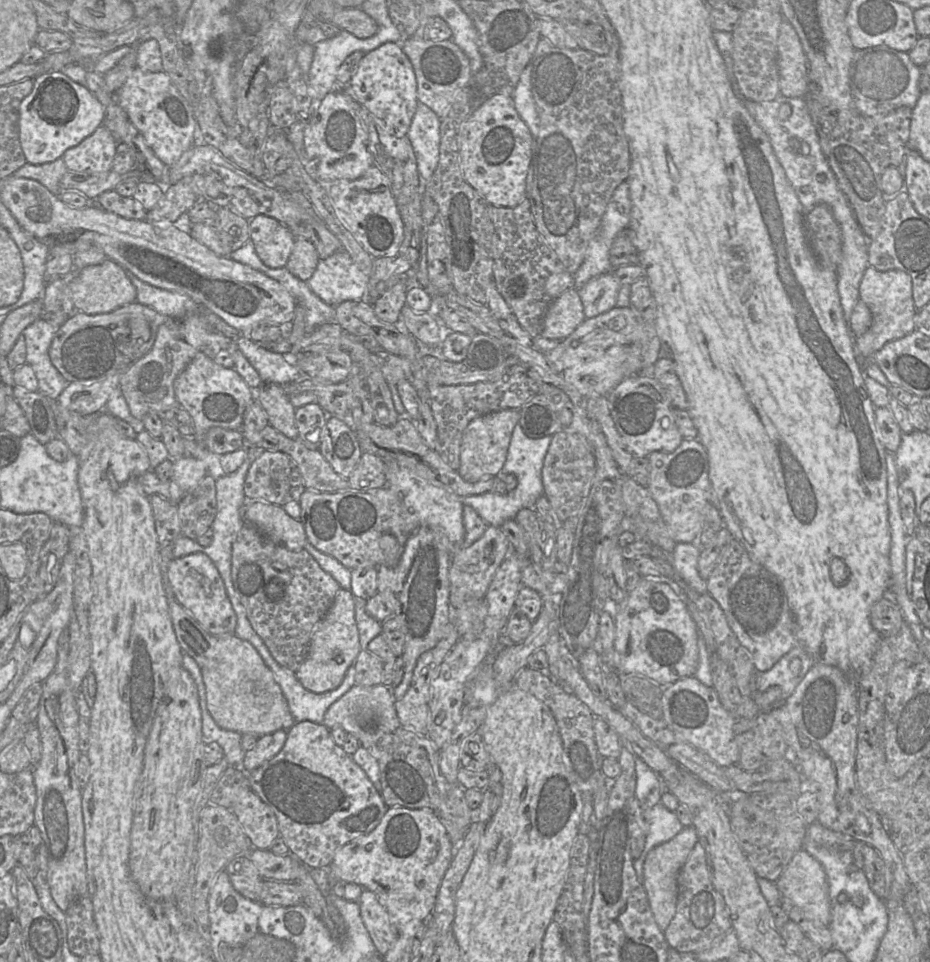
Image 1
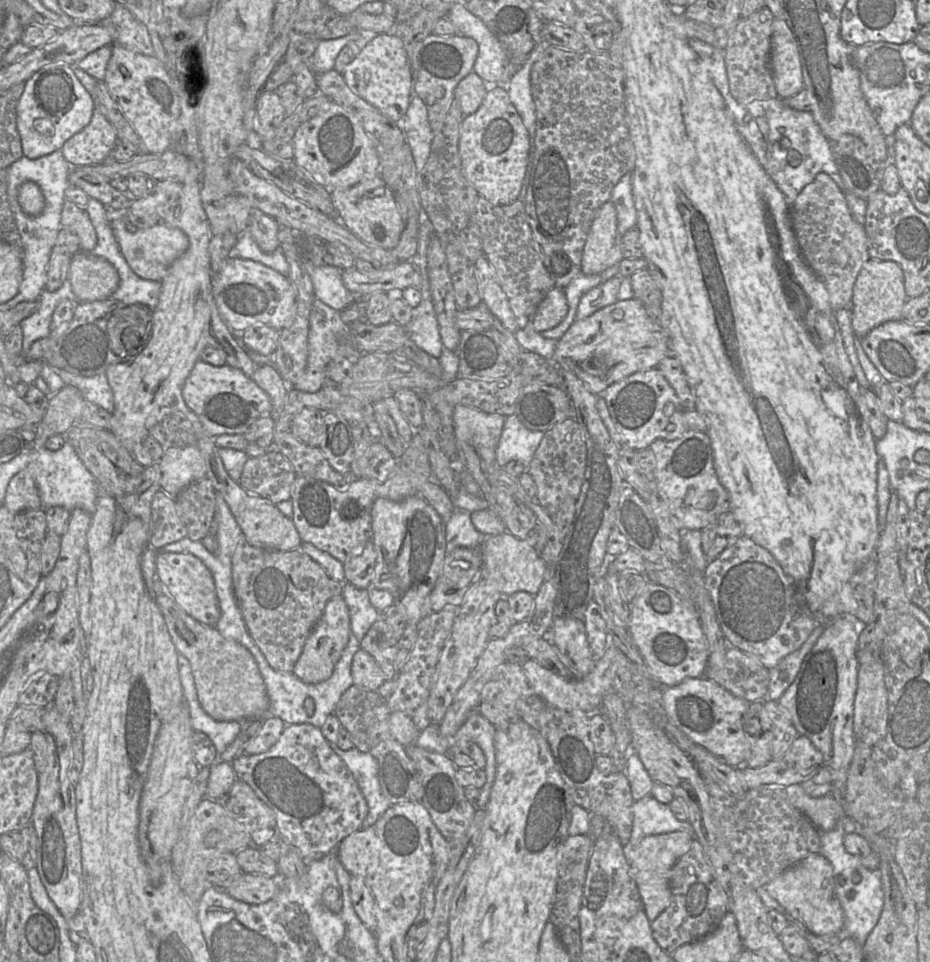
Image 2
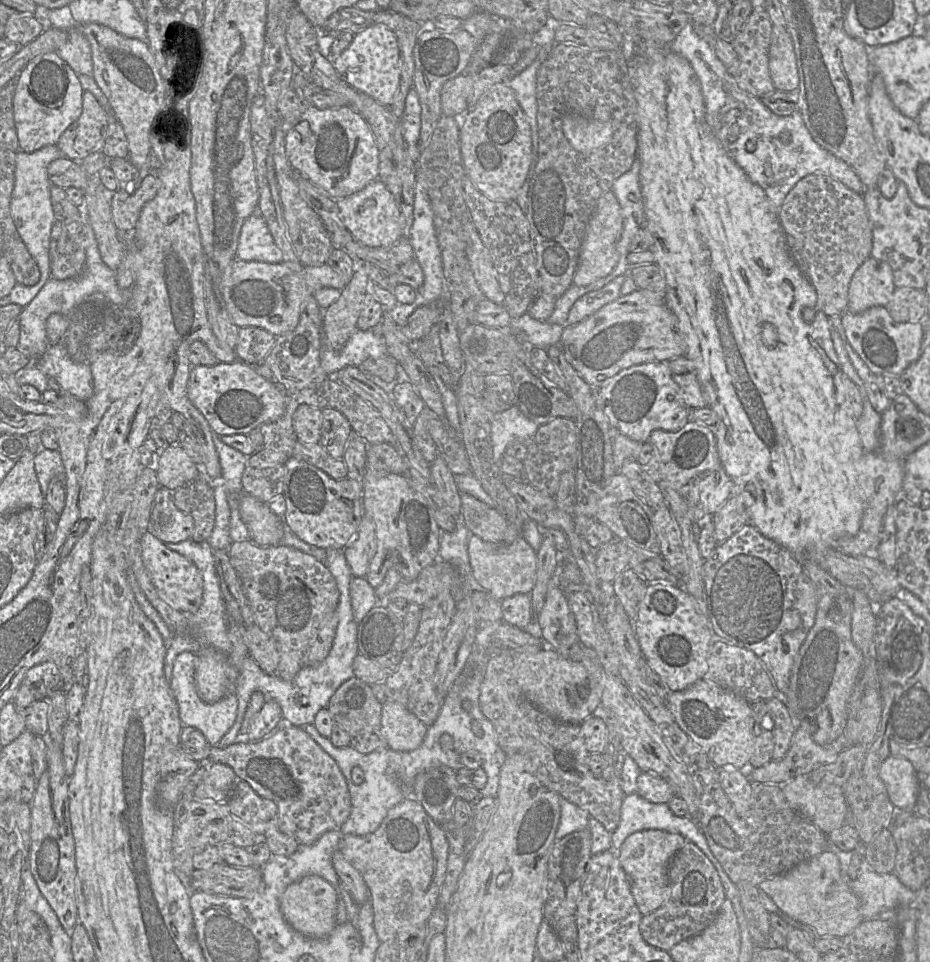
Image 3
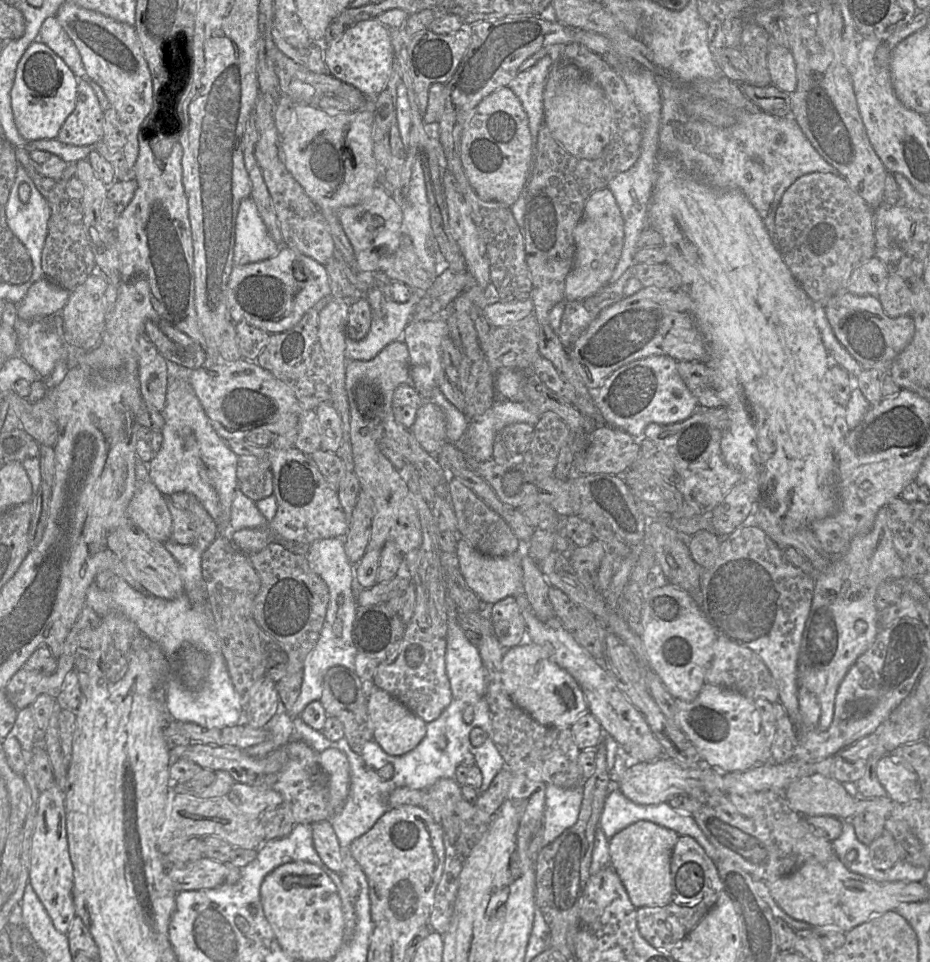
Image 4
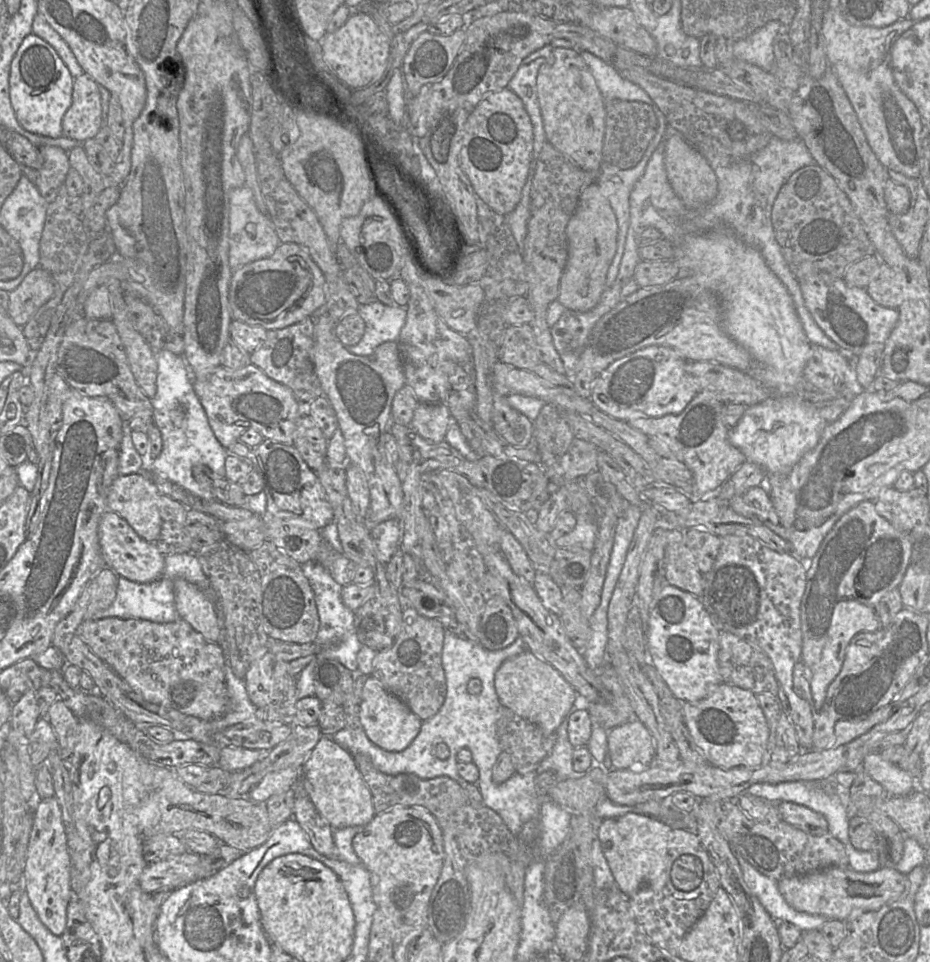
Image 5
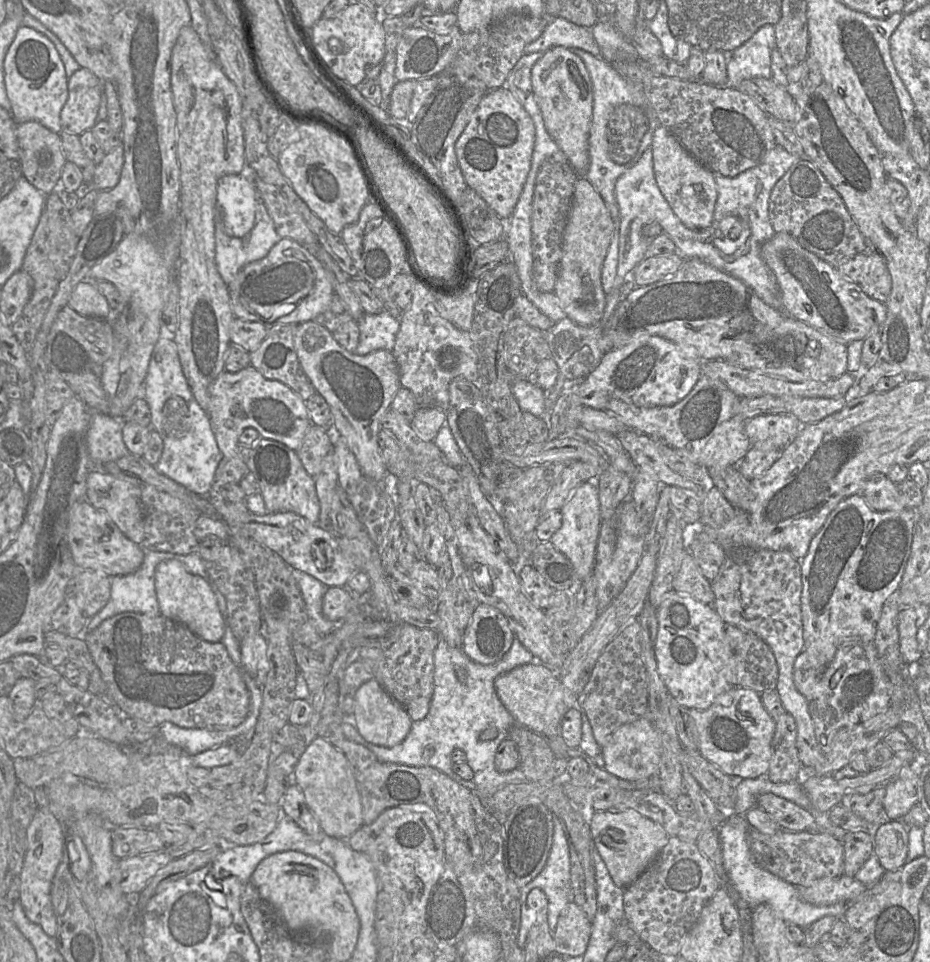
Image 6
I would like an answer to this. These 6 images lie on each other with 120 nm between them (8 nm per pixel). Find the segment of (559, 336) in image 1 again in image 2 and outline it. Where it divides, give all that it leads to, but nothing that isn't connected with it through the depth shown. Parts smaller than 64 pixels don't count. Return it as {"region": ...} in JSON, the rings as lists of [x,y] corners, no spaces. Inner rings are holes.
{"region":[[[550,289],[537,306],[532,317],[532,325],[537,332],[557,326],[566,316],[568,305],[564,289]]]}

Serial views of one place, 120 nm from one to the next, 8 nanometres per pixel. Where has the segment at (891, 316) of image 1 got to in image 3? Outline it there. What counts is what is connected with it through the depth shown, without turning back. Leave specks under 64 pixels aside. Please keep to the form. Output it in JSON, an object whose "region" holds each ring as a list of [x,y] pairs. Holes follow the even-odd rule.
{"region":[[[872,256],[854,272],[848,289],[848,311],[861,313],[874,306],[886,306],[896,286],[890,265]]]}

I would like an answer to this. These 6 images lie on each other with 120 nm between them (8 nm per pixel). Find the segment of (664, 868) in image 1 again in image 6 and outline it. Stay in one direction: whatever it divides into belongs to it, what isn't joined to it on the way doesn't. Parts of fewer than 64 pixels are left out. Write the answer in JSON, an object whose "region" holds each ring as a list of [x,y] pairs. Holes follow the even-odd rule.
{"region":[[[610,808],[589,815],[593,844],[603,859],[617,887],[626,889],[656,859],[669,835],[661,825],[633,809]]]}

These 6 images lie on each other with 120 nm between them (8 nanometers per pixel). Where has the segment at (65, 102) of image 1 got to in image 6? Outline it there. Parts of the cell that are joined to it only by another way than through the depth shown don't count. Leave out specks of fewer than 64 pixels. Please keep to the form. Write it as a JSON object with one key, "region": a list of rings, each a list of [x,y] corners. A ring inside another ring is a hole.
{"region":[[[20,26],[4,59],[4,82],[17,123],[37,121],[60,134],[60,112],[68,98],[68,77],[54,44],[36,30]]]}

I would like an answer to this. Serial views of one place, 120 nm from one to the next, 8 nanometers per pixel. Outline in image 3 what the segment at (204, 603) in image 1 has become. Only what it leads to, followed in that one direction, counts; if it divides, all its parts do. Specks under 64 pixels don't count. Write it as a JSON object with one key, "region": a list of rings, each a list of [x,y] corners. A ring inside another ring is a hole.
{"region":[[[149,531],[141,537],[141,548],[143,563],[160,596],[174,609],[194,614],[203,598],[203,579],[197,567],[183,555],[168,549]]]}

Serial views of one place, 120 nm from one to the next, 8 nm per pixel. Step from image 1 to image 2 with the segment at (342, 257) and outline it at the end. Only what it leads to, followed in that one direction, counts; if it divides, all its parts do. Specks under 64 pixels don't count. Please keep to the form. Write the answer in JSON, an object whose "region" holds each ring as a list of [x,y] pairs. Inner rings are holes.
{"region":[[[327,264],[309,268],[315,298],[339,311],[345,309],[356,298],[361,297],[356,296],[344,286],[342,271]]]}

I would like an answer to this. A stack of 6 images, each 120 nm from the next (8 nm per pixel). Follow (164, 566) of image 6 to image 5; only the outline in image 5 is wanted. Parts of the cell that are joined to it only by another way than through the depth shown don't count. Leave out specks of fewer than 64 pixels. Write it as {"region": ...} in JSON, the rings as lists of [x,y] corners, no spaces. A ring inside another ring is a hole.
{"region":[[[182,578],[175,579],[173,590],[179,618],[206,640],[219,643],[221,629],[211,601],[197,586]]]}

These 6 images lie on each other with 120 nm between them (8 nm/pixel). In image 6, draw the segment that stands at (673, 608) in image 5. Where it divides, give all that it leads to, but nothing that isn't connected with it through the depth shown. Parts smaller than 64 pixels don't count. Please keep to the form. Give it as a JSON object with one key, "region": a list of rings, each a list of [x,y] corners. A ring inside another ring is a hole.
{"region":[[[674,590],[666,593],[655,610],[658,629],[654,645],[658,674],[663,680],[669,694],[688,710],[693,708],[705,710],[714,699],[733,687],[725,678],[726,640],[725,623],[718,616],[712,605],[704,604],[690,595],[680,594]]]}

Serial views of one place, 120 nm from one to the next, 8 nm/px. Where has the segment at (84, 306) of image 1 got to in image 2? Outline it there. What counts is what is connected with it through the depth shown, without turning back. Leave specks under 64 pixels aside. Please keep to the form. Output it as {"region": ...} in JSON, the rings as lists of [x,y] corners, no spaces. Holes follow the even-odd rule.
{"region":[[[83,251],[71,257],[68,280],[78,302],[106,300],[119,285],[119,275],[110,262]]]}

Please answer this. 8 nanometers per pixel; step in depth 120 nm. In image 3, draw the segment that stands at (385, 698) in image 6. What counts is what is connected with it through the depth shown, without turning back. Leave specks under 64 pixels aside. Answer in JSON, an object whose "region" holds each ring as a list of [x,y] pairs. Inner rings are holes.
{"region":[[[382,702],[381,734],[388,748],[397,752],[415,750],[423,741],[427,727],[401,704]]]}

